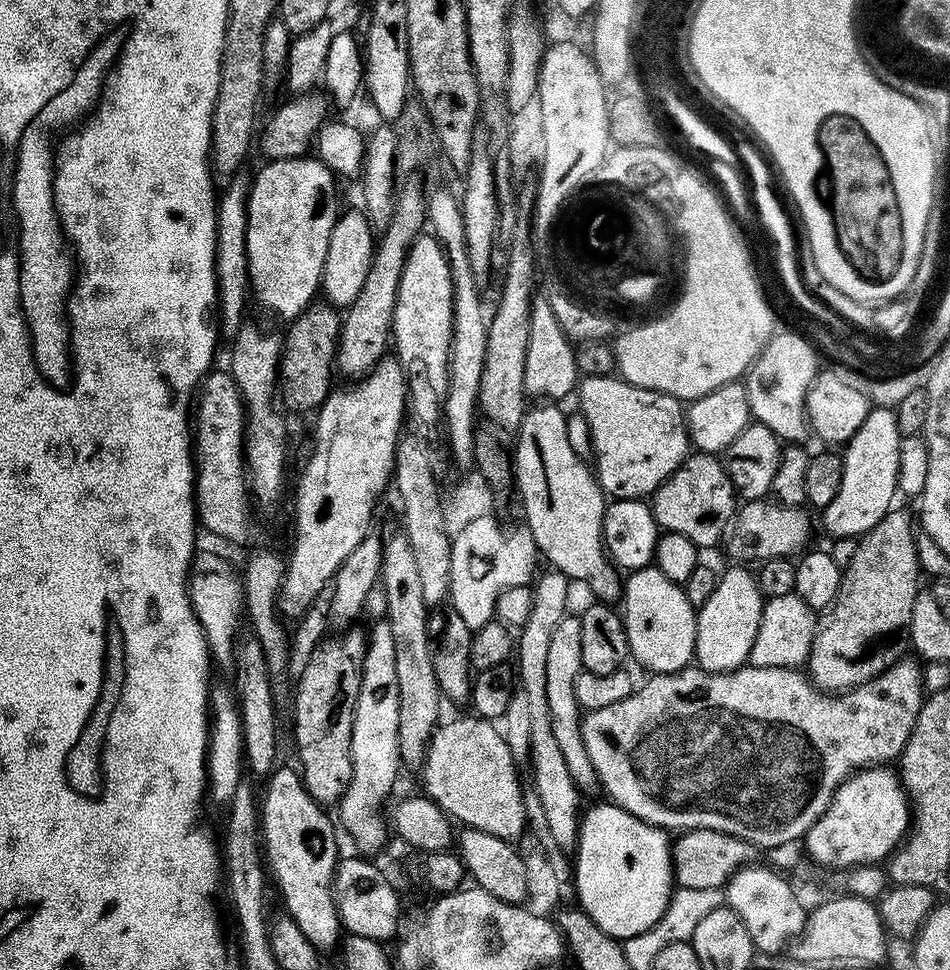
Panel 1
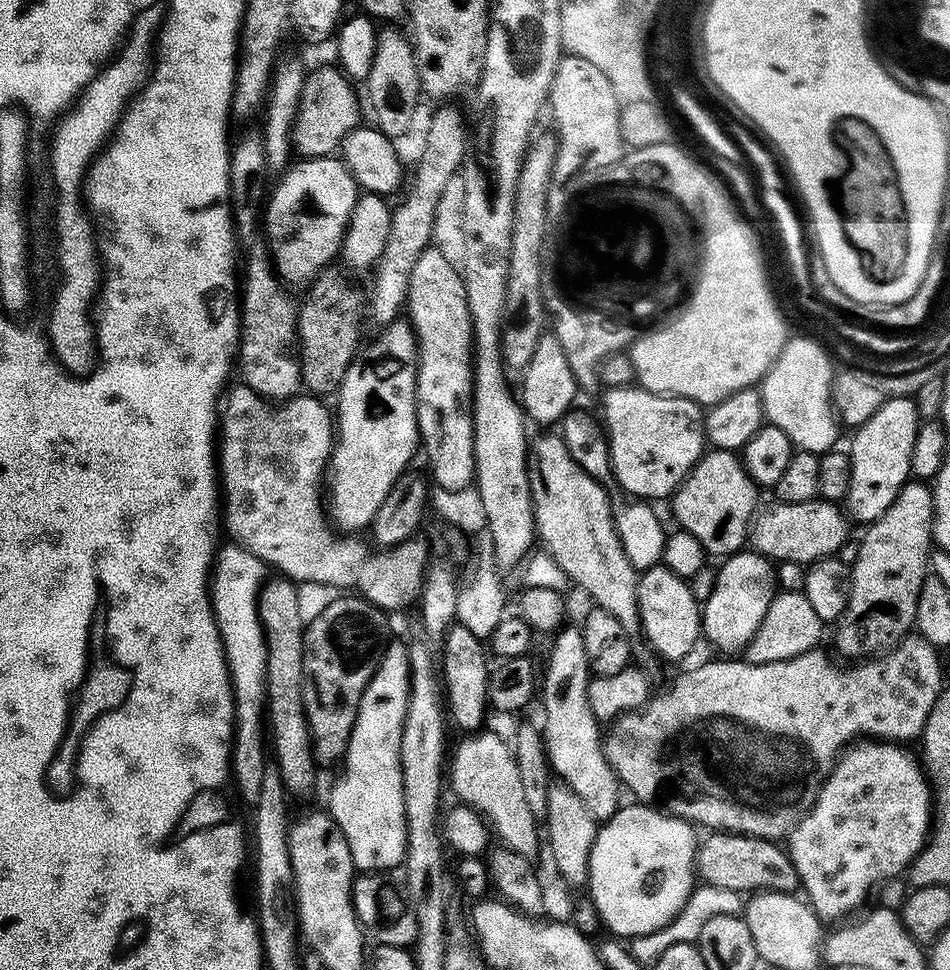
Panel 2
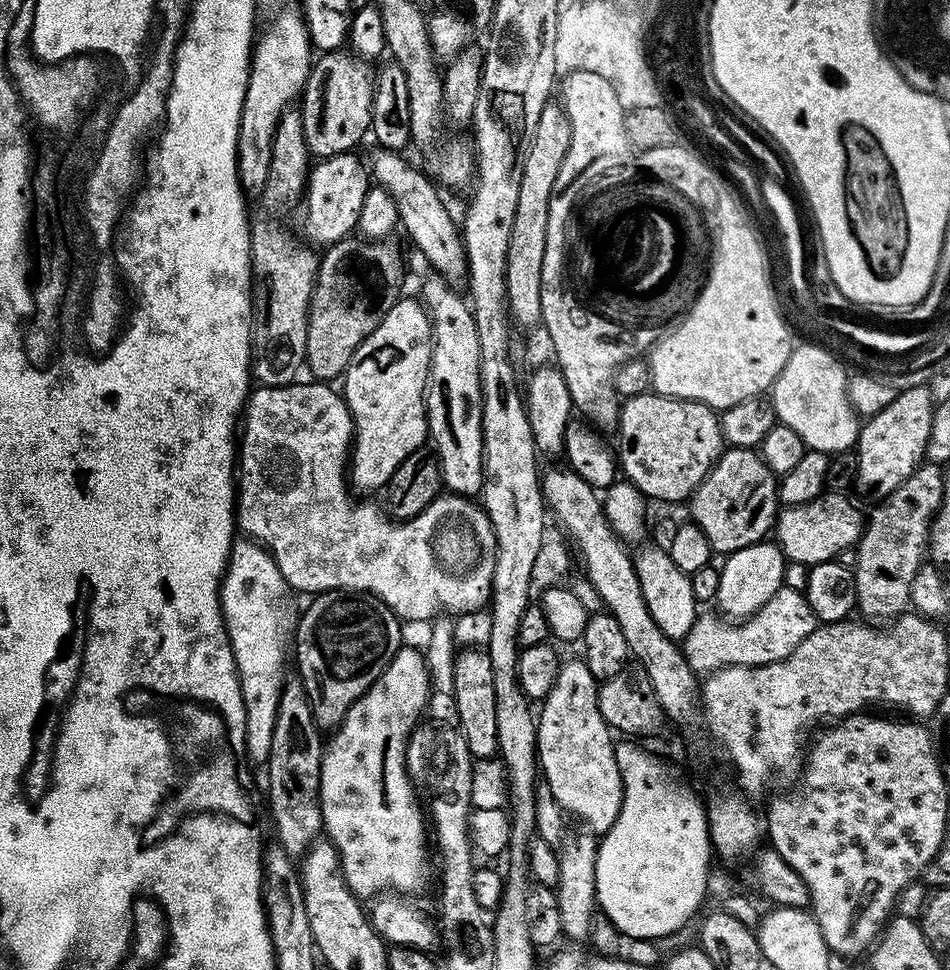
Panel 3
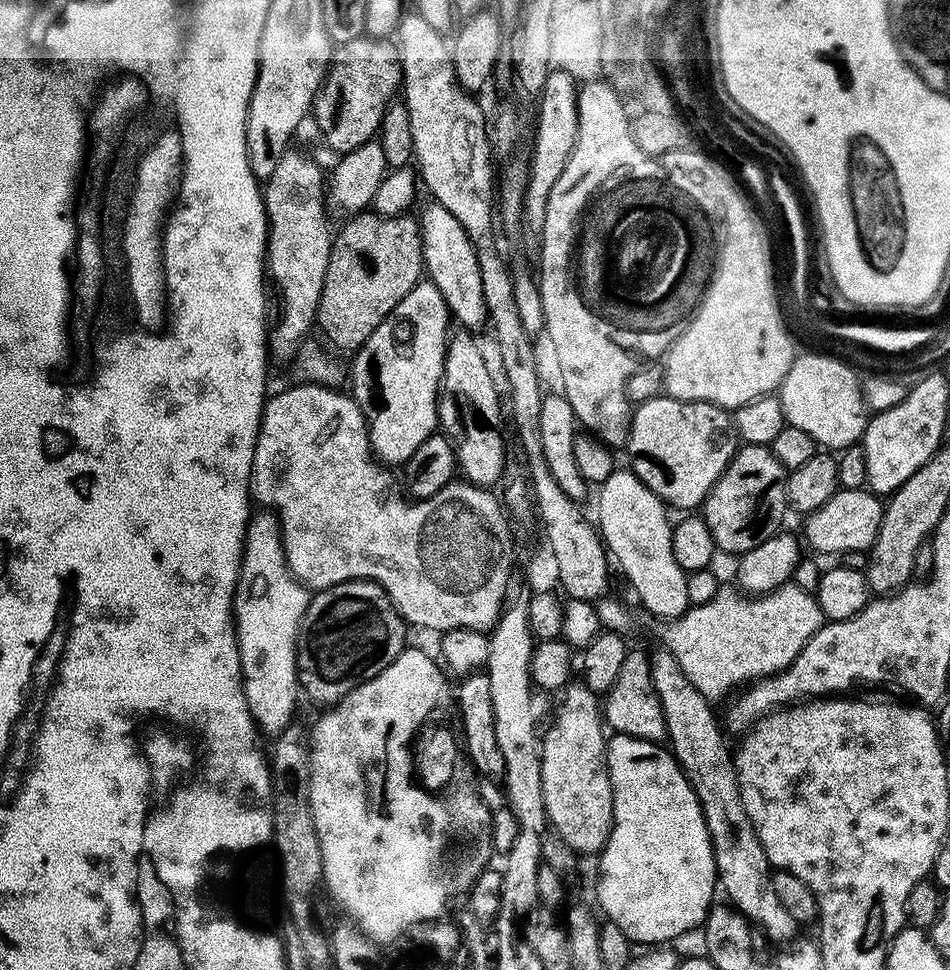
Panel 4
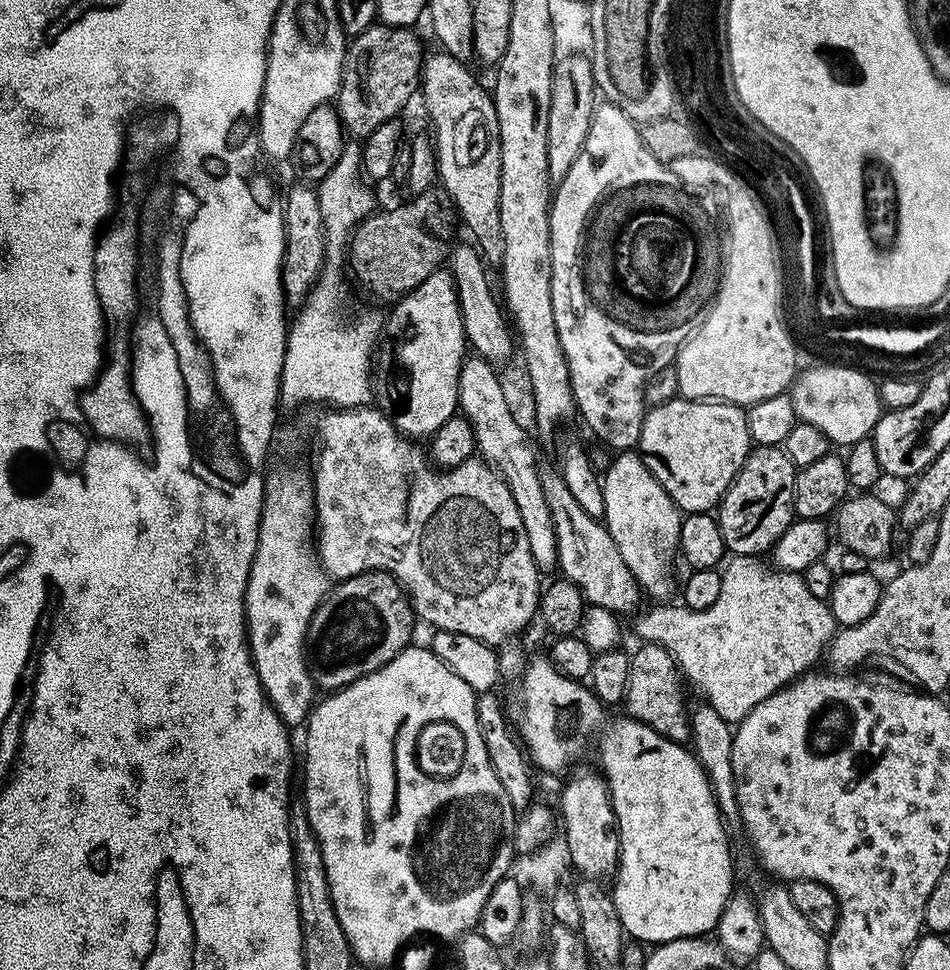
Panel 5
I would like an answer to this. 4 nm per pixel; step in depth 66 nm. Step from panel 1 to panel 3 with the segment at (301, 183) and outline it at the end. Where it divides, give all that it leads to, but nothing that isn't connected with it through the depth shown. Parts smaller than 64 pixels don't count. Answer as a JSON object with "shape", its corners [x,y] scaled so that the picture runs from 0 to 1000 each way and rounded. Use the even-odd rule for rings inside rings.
{"shape":[[[374,156],[342,162],[327,172],[321,195],[319,244],[335,254],[352,252],[363,246],[378,232],[381,207],[392,192],[386,168]]]}

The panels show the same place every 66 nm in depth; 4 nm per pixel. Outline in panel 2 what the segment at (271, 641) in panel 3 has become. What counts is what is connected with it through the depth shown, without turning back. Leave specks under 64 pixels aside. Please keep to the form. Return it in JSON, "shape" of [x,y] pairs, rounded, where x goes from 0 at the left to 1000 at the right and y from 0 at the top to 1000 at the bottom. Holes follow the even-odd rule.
{"shape":[[[244,559],[241,562],[241,565],[233,564],[225,574],[221,591],[221,613],[223,616],[223,632],[227,635],[227,644],[236,663],[236,677],[240,684],[240,695],[244,699],[244,719],[248,722],[248,744],[242,794],[246,799],[246,808],[248,804],[254,819],[262,827],[268,827],[280,812],[278,810],[278,775],[280,779],[280,710],[278,696],[280,695],[282,666],[278,663],[278,644],[275,643],[272,633],[272,616],[274,615],[274,604],[280,597],[280,582],[277,577],[273,577],[267,570],[259,567],[253,561]]]}

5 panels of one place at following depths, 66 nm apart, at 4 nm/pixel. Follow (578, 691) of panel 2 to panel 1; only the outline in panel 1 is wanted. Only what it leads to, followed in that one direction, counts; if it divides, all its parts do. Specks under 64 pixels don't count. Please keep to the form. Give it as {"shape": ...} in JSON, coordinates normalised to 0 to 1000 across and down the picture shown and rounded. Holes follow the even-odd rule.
{"shape":[[[598,633],[587,647],[583,651],[579,661],[578,677],[575,680],[575,713],[578,720],[578,728],[582,740],[583,759],[591,769],[592,778],[599,791],[603,805],[611,814],[628,811],[629,801],[621,784],[621,777],[615,768],[615,761],[611,756],[613,747],[613,731],[606,722],[605,703],[606,696],[613,692],[613,645],[612,636]]]}

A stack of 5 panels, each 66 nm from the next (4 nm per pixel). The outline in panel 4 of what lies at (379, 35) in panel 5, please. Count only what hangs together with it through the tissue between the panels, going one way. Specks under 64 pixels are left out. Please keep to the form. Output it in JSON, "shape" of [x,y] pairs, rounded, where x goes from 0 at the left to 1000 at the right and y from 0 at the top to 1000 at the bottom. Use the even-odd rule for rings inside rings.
{"shape":[[[380,35],[363,45],[353,46],[345,76],[333,99],[331,124],[341,144],[356,159],[366,158],[391,145],[399,137],[404,115],[423,91],[421,56],[408,39]]]}

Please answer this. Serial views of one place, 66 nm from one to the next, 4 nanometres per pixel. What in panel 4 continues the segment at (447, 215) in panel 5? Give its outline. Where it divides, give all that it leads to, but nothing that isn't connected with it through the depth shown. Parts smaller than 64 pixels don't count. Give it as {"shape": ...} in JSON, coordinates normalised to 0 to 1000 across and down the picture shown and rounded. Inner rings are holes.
{"shape":[[[384,216],[378,221],[366,225],[366,228],[359,233],[358,239],[353,240],[349,248],[349,257],[347,258],[347,274],[343,274],[343,291],[339,295],[339,307],[337,314],[333,321],[333,334],[335,338],[341,341],[341,346],[355,359],[358,363],[374,364],[376,359],[389,348],[389,344],[394,344],[394,340],[398,340],[398,336],[403,332],[409,324],[415,320],[415,315],[419,315],[419,311],[423,311],[423,307],[427,307],[427,303],[432,303],[432,299],[436,299],[436,295],[443,292],[444,286],[447,284],[446,275],[446,251],[444,249],[444,241],[442,240],[442,228],[437,222],[426,221],[424,223],[398,223],[395,218]]]}

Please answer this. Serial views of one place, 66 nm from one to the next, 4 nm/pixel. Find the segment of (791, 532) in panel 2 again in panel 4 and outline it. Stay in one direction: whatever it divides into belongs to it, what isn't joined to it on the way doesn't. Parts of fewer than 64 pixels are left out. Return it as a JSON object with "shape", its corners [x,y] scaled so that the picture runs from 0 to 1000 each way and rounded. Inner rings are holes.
{"shape":[[[884,503],[874,513],[874,518],[869,518],[869,522],[849,529],[847,536],[851,537],[846,540],[844,557],[849,564],[852,561],[859,569],[913,570],[924,555],[929,533],[931,520],[925,510],[909,503],[903,505]]]}

